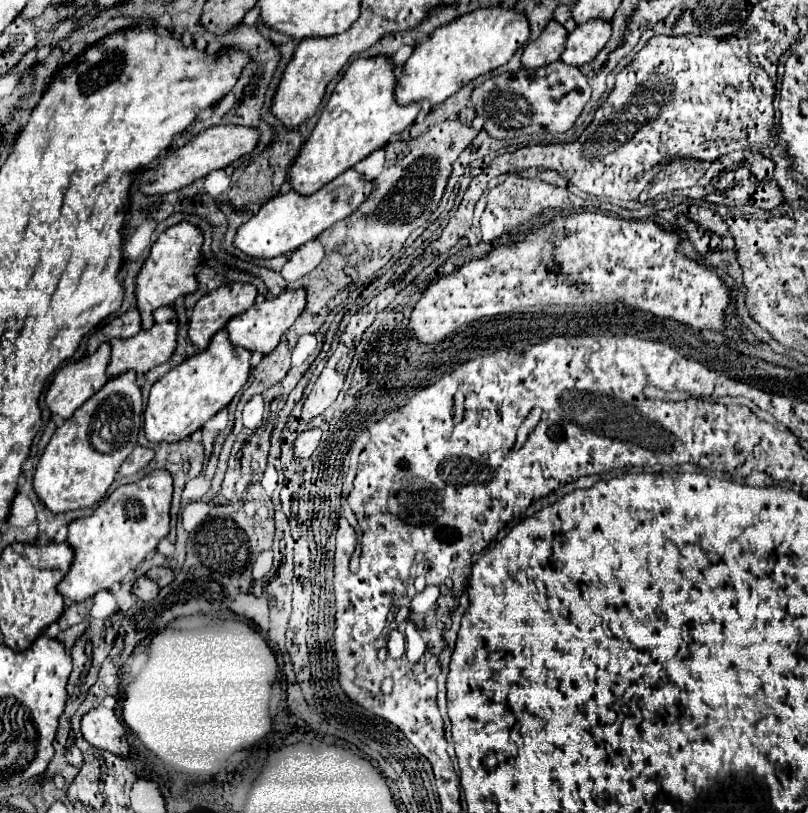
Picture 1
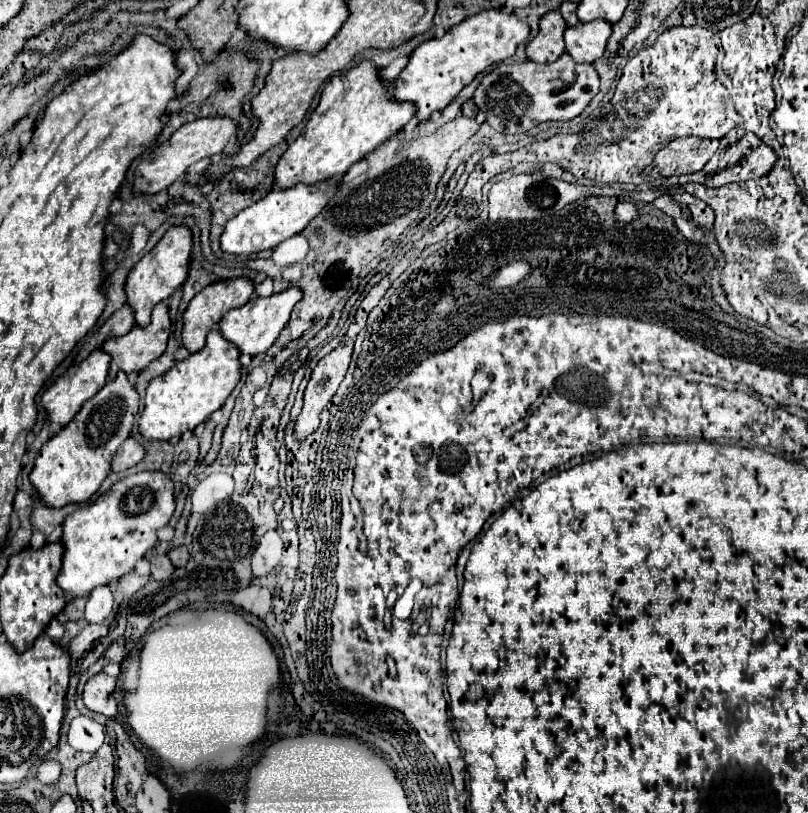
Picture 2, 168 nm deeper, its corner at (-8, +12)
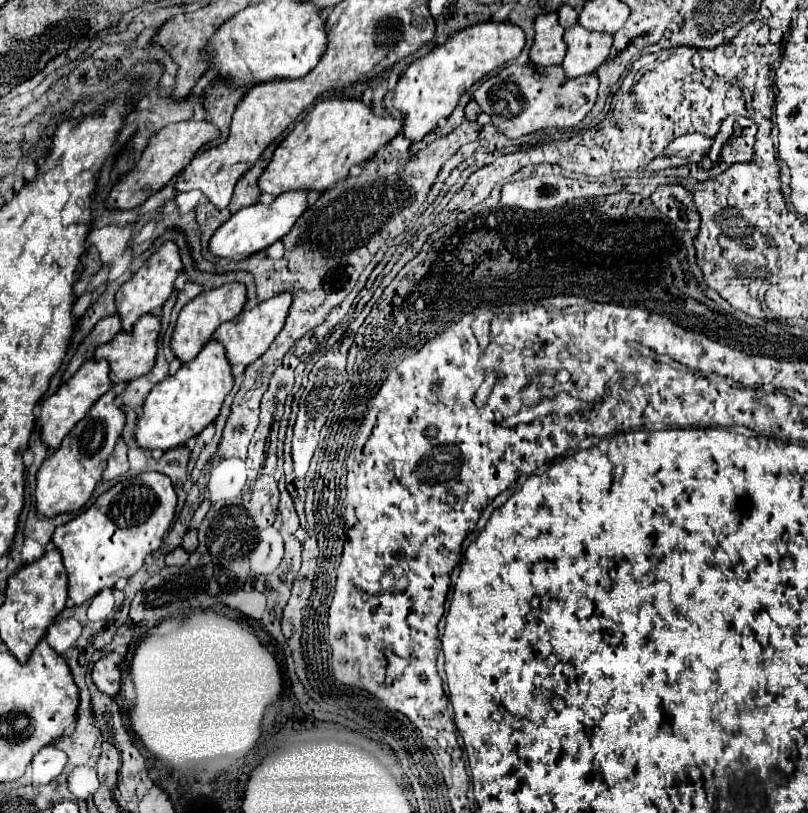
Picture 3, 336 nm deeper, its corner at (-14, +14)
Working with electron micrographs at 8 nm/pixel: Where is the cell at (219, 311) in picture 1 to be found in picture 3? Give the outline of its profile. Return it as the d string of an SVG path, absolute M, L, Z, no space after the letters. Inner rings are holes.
M224 284L220 288L214 288L214 290L208 290L208 292L202 292L198 294L194 300L190 300L178 320L176 320L176 326L174 326L174 332L170 336L170 348L174 352L174 356L186 364L190 362L192 358L196 358L196 354L202 350L202 346L212 338L212 334L216 332L216 328L226 322L226 320L234 320L242 308L244 308L244 302L246 302L246 286L244 284Z

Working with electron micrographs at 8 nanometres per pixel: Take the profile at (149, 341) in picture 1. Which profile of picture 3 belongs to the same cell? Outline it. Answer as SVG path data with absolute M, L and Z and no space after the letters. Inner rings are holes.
M144 314L136 324L132 332L118 332L110 342L102 344L96 348L94 360L108 360L110 364L110 380L114 384L118 382L130 382L134 378L140 378L142 374L150 372L156 360L156 342L158 342L158 332L160 332L160 318L152 314Z

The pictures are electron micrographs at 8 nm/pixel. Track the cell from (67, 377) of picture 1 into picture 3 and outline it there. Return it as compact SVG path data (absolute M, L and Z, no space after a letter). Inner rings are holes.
M86 360L78 372L66 382L62 384L40 408L40 432L42 432L42 442L48 446L48 452L52 454L54 450L58 450L60 442L70 434L70 430L76 426L76 422L80 422L88 410L94 406L94 402L106 394L112 386L110 378L108 378L108 362L106 360Z

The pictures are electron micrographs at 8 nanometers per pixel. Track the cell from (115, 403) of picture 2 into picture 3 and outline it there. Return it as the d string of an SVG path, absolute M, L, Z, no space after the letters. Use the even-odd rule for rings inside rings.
M106 392L76 424L76 428L64 438L62 446L44 460L36 478L36 510L42 516L76 512L90 500L92 490L102 478L106 460L124 428L124 412L114 404L114 398L114 392Z

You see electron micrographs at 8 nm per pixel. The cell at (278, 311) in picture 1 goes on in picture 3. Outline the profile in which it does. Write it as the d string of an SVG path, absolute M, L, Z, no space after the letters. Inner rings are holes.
M284 292L284 294L278 294L266 302L260 302L256 304L252 310L244 310L236 320L230 320L230 322L224 322L216 332L214 332L214 340L220 342L226 350L226 358L228 362L234 366L234 364L252 364L254 360L258 360L268 348L270 344L274 342L274 338L278 336L278 332L282 330L284 322L286 322L286 316L288 316L288 310L290 310L290 294Z

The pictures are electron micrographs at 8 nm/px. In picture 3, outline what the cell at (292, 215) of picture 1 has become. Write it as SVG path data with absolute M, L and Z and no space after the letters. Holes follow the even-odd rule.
M292 190L292 192L284 192L282 196L274 198L270 204L258 202L254 206L238 210L236 214L230 216L228 222L224 222L212 234L212 238L208 242L210 252L220 258L240 258L240 256L252 256L264 248L268 248L270 244L280 240L282 234L290 232L290 228L296 224L296 220L306 210L306 198L308 198L308 192Z

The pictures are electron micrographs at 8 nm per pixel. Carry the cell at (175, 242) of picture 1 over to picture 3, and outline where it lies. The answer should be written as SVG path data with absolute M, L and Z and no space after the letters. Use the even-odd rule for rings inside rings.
M164 242L148 260L146 260L146 266L142 266L128 282L124 282L118 292L116 292L116 308L118 308L118 316L122 318L122 332L126 330L132 330L134 322L160 308L168 296L172 294L174 290L174 280L178 278L182 270L182 260L180 260L180 254L178 254L178 246L174 242Z

